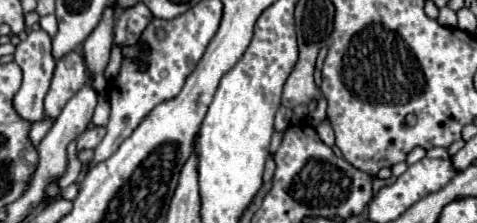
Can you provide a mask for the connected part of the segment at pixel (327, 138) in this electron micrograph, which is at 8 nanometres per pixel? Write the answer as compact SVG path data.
M326 120L316 128L316 134L320 136L320 140L322 140L324 144L328 144L330 148L334 146L334 132L332 132L332 128L330 128L330 124L328 124Z

